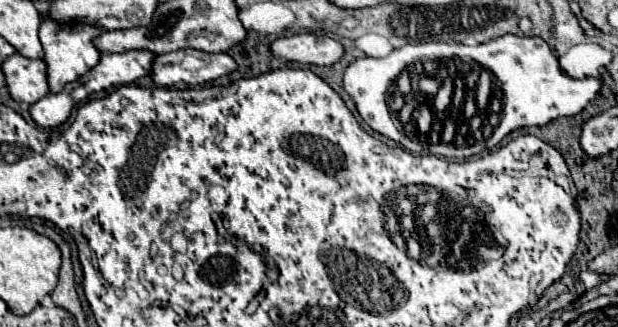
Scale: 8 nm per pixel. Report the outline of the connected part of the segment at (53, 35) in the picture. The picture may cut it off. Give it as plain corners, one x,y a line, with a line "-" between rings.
42,21
40,25
40,43
44,47
44,63
46,63
46,77
48,77
48,87
50,93
60,93
66,83
76,81
76,77
82,77
86,71
90,71
98,59
100,53
92,45
92,37
100,35
102,29
84,25
84,23
52,23
52,21

